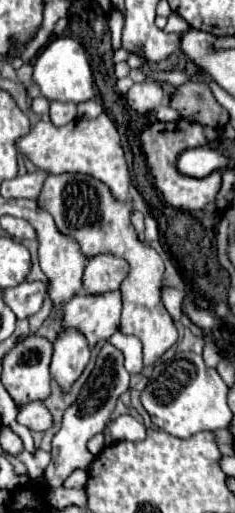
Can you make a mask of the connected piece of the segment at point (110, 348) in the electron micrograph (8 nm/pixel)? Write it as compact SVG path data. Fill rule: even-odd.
M107 342L99 350L95 368L93 368L91 376L87 378L87 384L81 388L75 404L71 404L65 410L63 424L61 424L59 432L53 436L53 448L51 448L53 460L51 460L49 468L45 470L45 480L49 486L51 484L63 484L67 480L67 476L77 468L89 470L93 454L87 450L87 442L95 434L105 430L119 396L127 390L129 390L129 372L123 366L123 352Z

